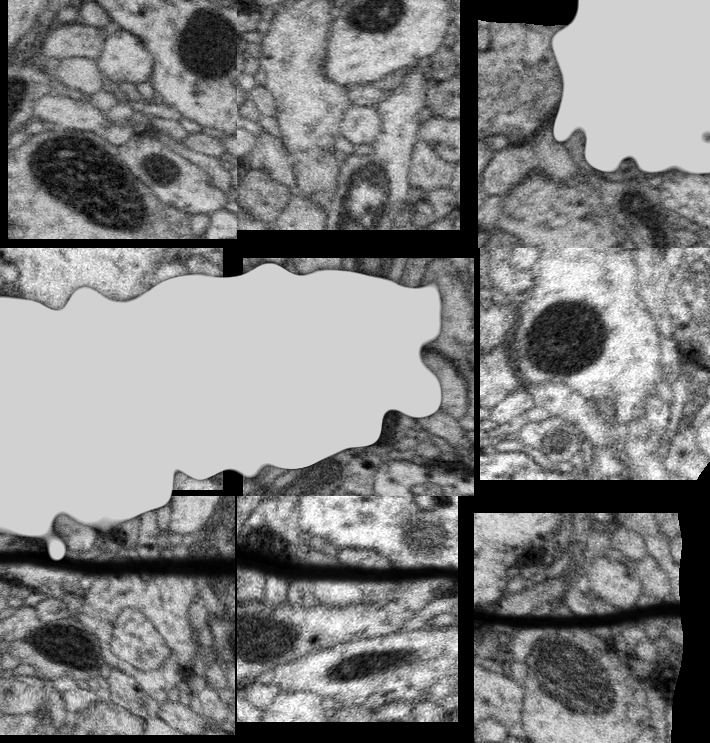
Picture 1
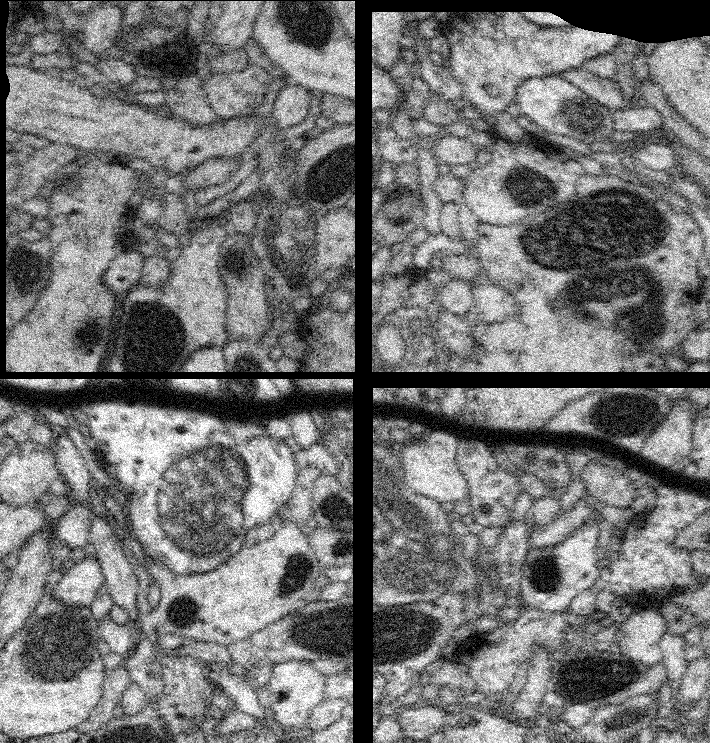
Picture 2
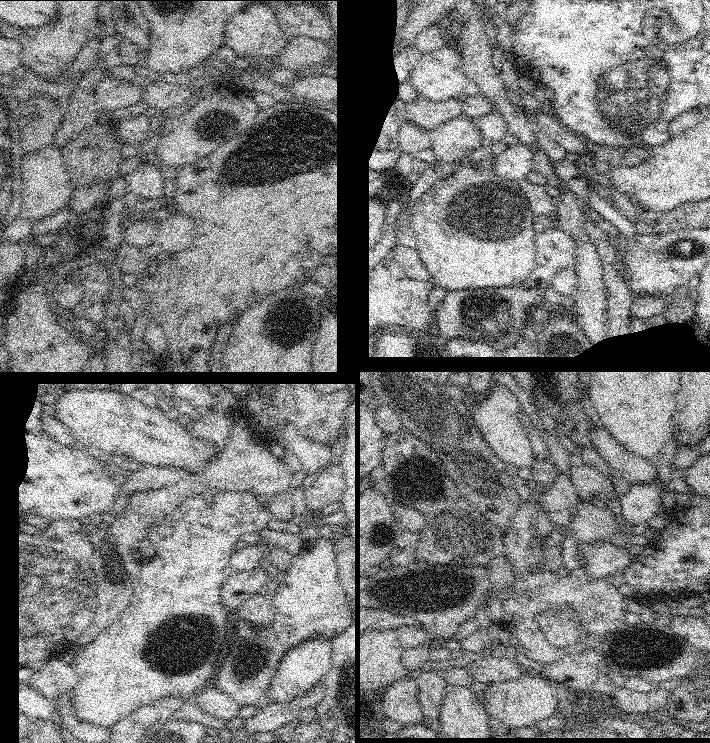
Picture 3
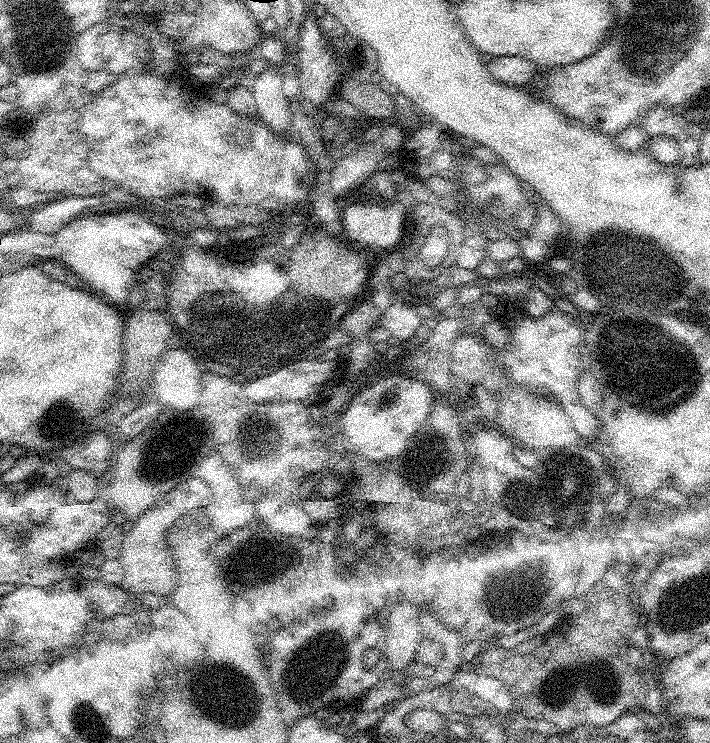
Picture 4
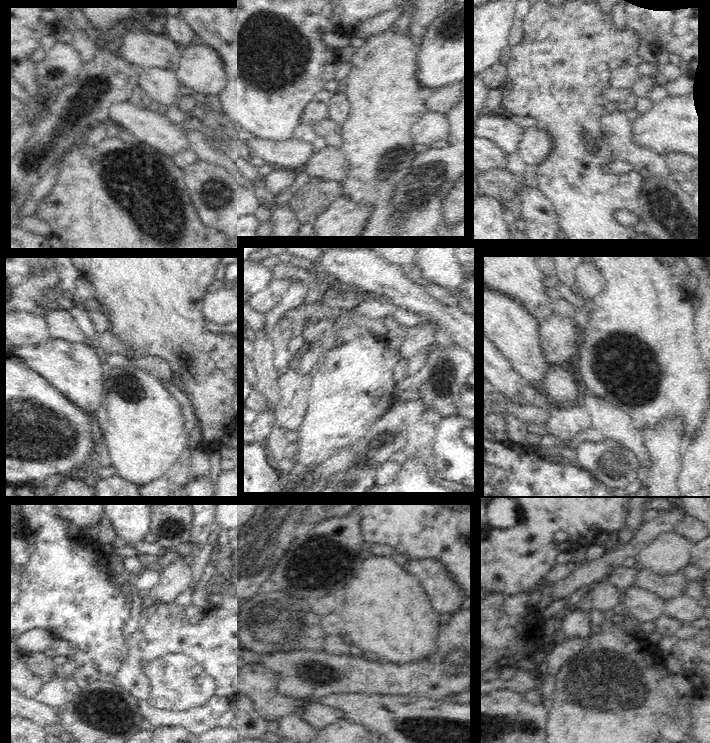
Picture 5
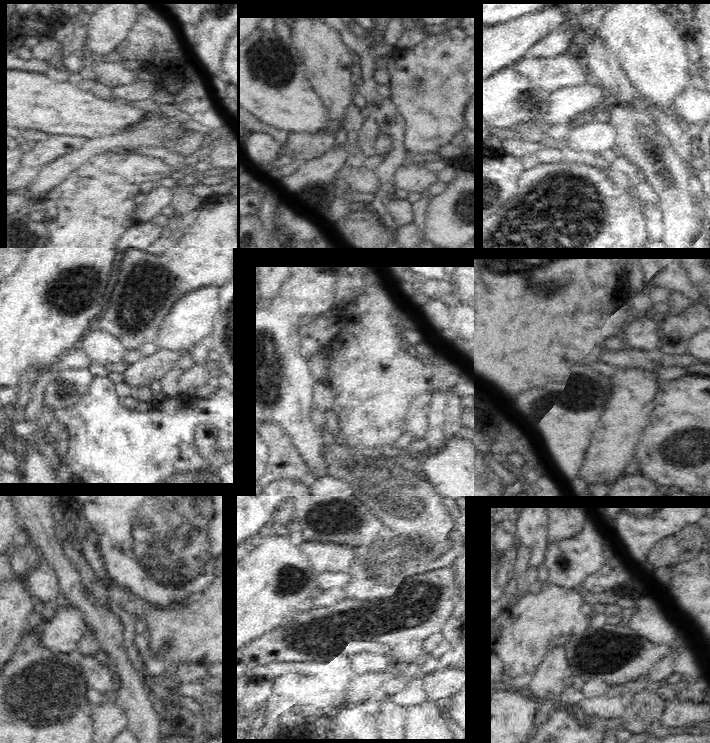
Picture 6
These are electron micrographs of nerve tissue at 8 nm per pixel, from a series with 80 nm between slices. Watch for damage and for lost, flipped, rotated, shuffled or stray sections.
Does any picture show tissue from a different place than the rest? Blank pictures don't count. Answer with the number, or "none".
4

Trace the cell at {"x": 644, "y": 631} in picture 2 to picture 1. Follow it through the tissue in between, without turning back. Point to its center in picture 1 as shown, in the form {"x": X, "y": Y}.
{"x": 23, "y": 622}

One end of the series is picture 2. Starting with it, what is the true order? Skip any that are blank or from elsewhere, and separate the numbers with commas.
2, 6, 3, 1, 5

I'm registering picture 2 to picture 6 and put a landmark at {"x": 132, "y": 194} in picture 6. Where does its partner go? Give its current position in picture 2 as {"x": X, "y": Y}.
{"x": 126, "y": 214}

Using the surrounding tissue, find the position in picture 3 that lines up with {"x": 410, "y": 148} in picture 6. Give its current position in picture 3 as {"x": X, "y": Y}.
{"x": 159, "y": 58}

